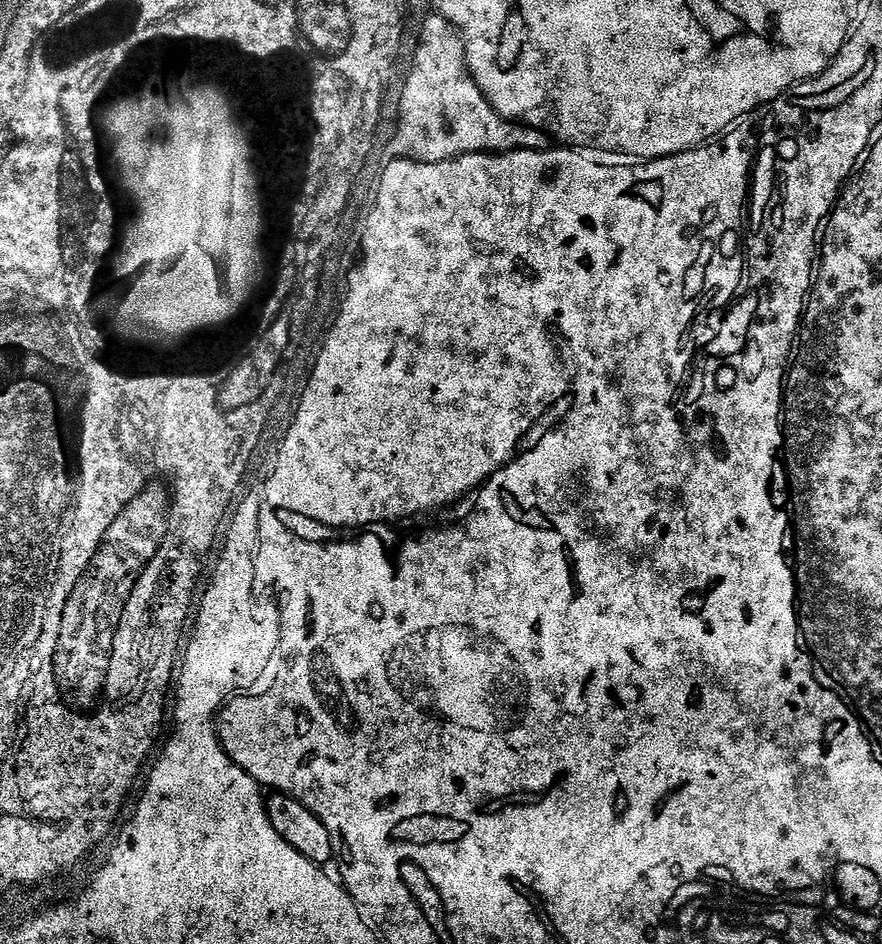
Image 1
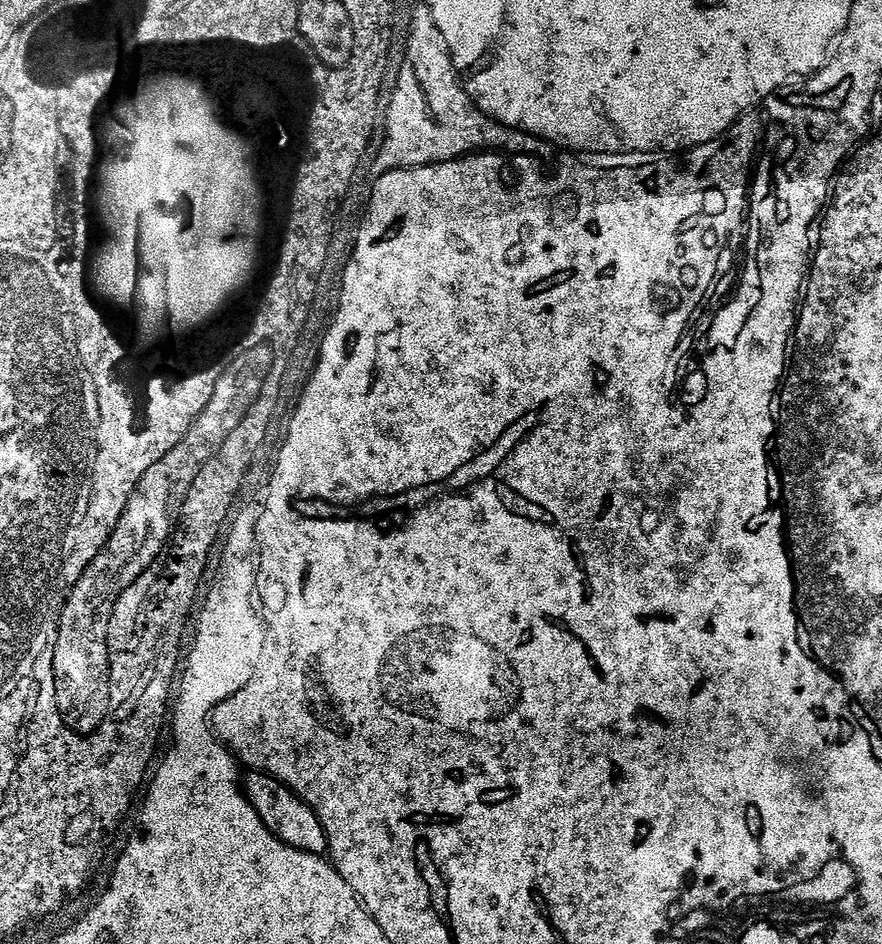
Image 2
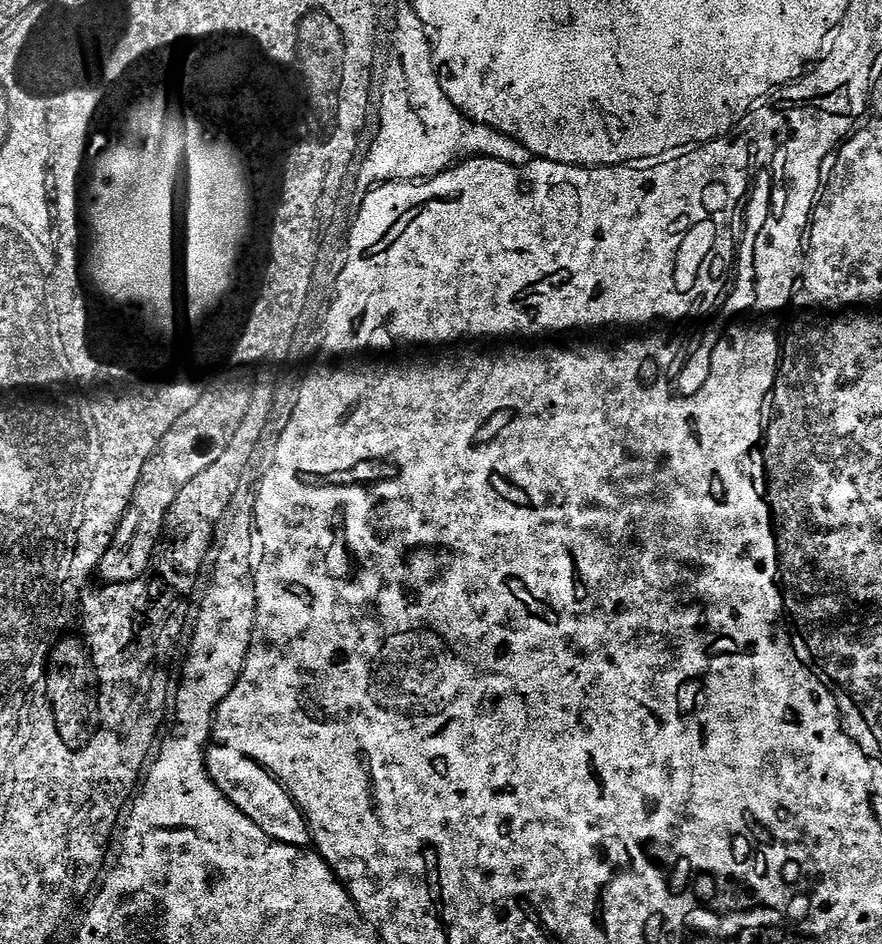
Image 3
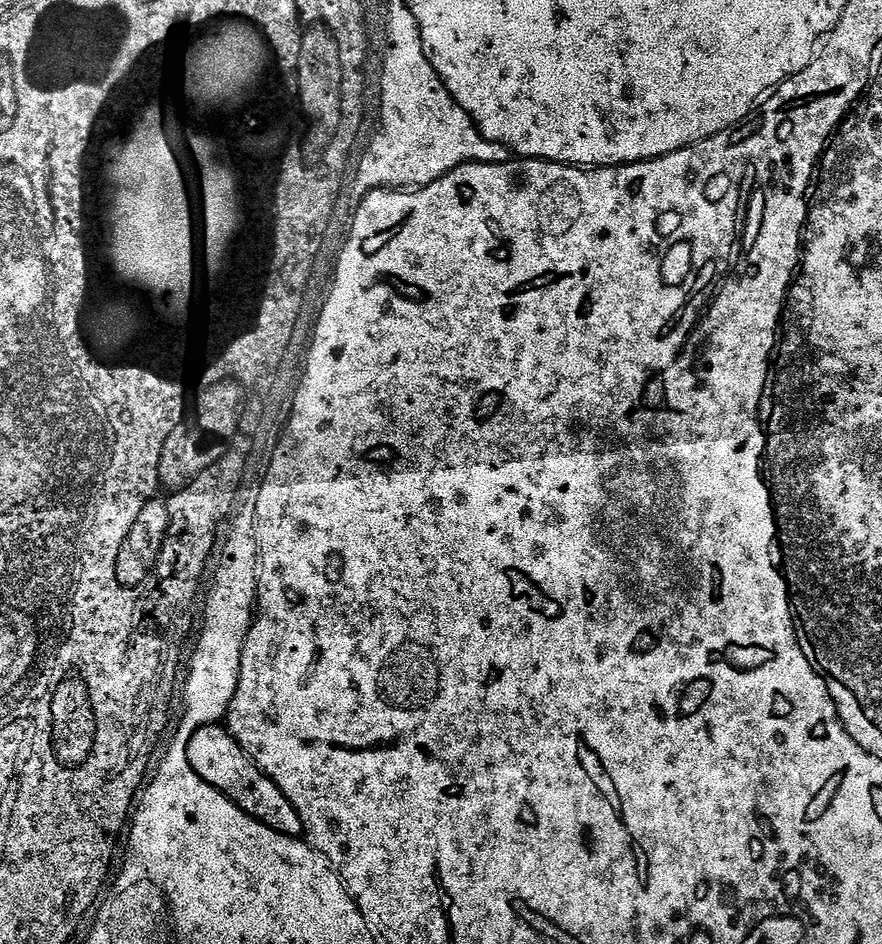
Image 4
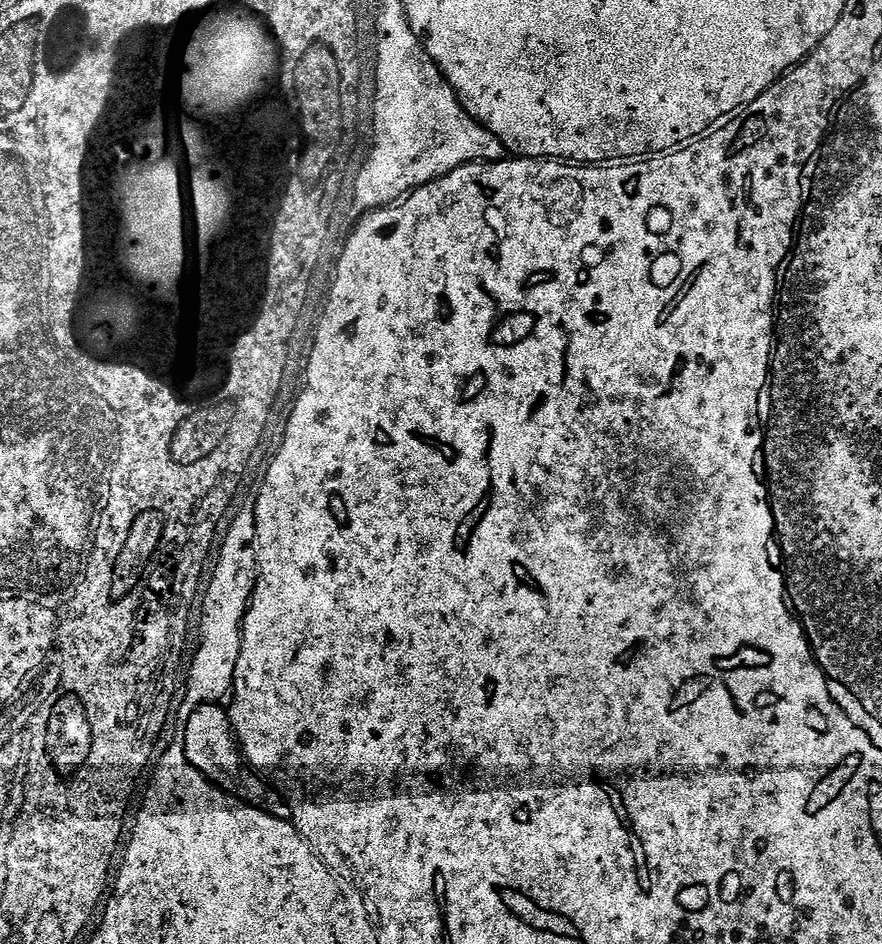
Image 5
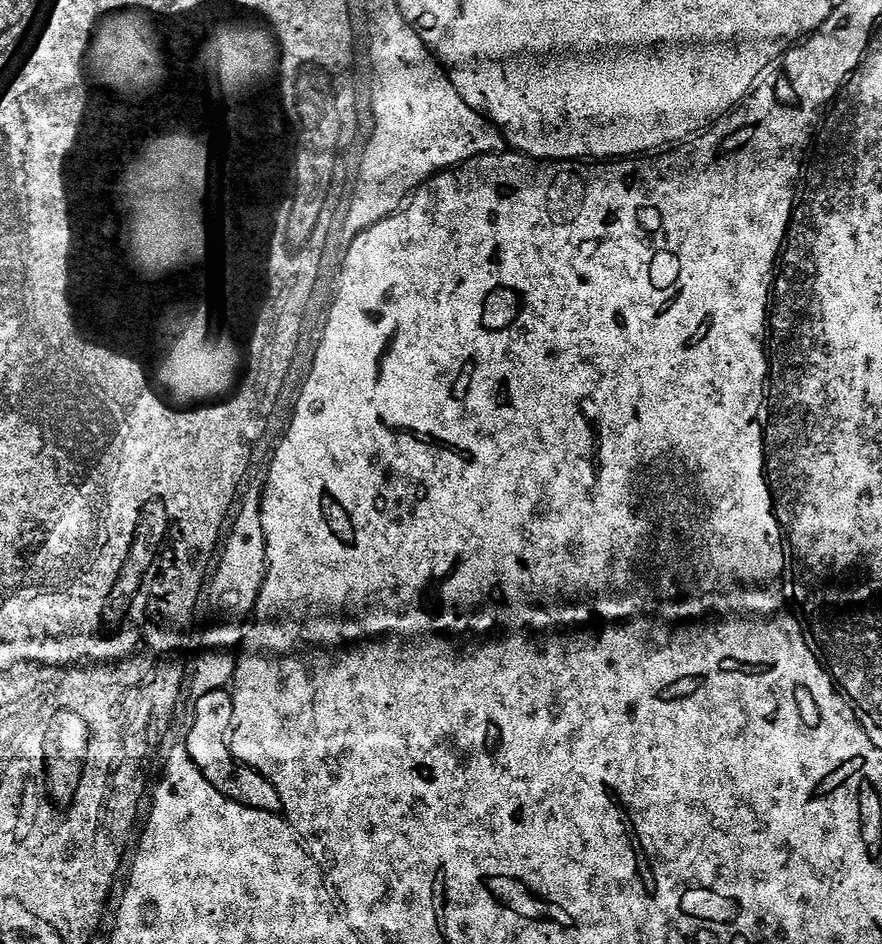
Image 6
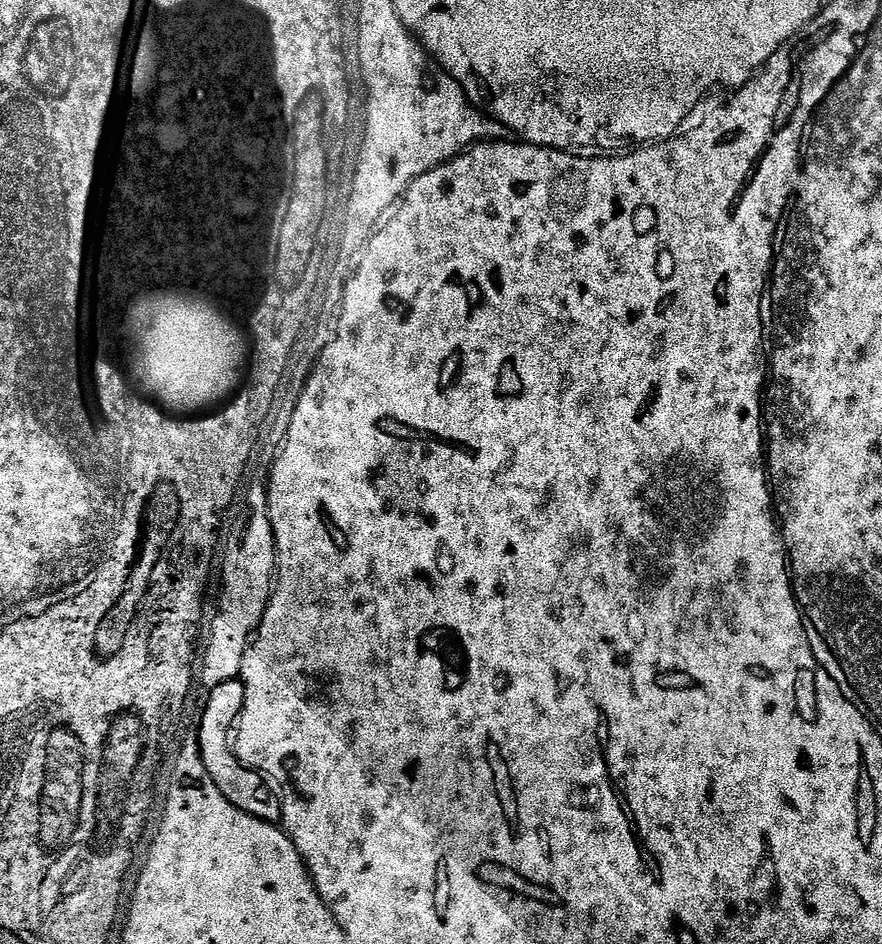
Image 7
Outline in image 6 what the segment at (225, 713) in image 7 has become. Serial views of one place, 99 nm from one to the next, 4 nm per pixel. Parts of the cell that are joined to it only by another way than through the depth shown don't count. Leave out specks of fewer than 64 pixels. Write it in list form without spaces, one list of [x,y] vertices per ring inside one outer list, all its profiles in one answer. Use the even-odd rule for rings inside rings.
[[[221,690],[210,694],[202,694],[202,698],[198,698],[196,703],[196,713],[192,716],[192,724],[186,729],[186,742],[189,746],[188,757],[190,758],[190,763],[192,763],[192,769],[198,774],[202,774],[204,780],[213,781],[215,779],[214,772],[207,764],[228,763],[230,765],[222,772],[225,784],[223,784],[223,787],[231,793],[232,800],[238,802],[238,806],[246,806],[247,808],[273,814],[283,813],[282,798],[278,798],[278,790],[274,790],[272,783],[261,772],[255,772],[250,766],[237,762],[232,753],[231,743],[227,742],[231,727],[231,691]],[[216,742],[220,743],[220,745],[216,745]],[[204,746],[205,748],[202,748]]]

